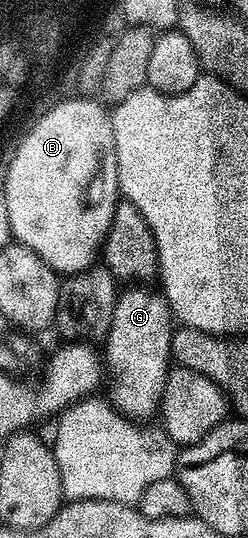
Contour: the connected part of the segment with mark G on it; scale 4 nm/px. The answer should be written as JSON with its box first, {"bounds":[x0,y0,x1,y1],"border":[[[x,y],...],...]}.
{"bounds":[105,286,173,422],"border":[[[127,286],[127,288],[118,293],[115,305],[113,306],[113,322],[111,323],[111,328],[107,331],[105,337],[105,345],[107,344],[107,356],[105,352],[105,368],[109,373],[109,384],[111,380],[111,396],[109,395],[109,403],[113,405],[122,416],[126,416],[128,420],[133,420],[136,422],[147,422],[151,415],[158,413],[160,411],[161,405],[163,403],[163,392],[167,388],[167,374],[171,371],[173,367],[173,357],[171,355],[171,334],[173,331],[173,317],[171,315],[171,308],[167,304],[167,297],[163,295],[162,291],[155,290],[155,292],[150,292],[150,287],[147,286]]]}

